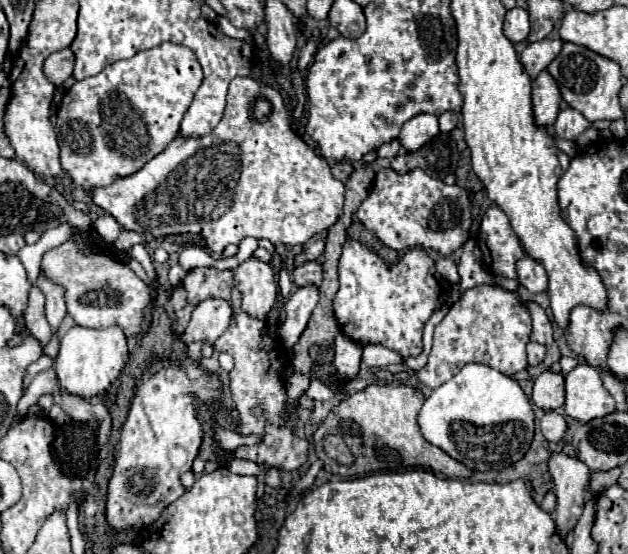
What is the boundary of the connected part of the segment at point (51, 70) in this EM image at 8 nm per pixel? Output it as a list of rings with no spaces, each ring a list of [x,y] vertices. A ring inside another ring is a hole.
[[[64,48],[62,52],[54,52],[46,60],[46,76],[50,82],[54,82],[58,88],[68,80],[74,72],[74,52],[70,48]]]

